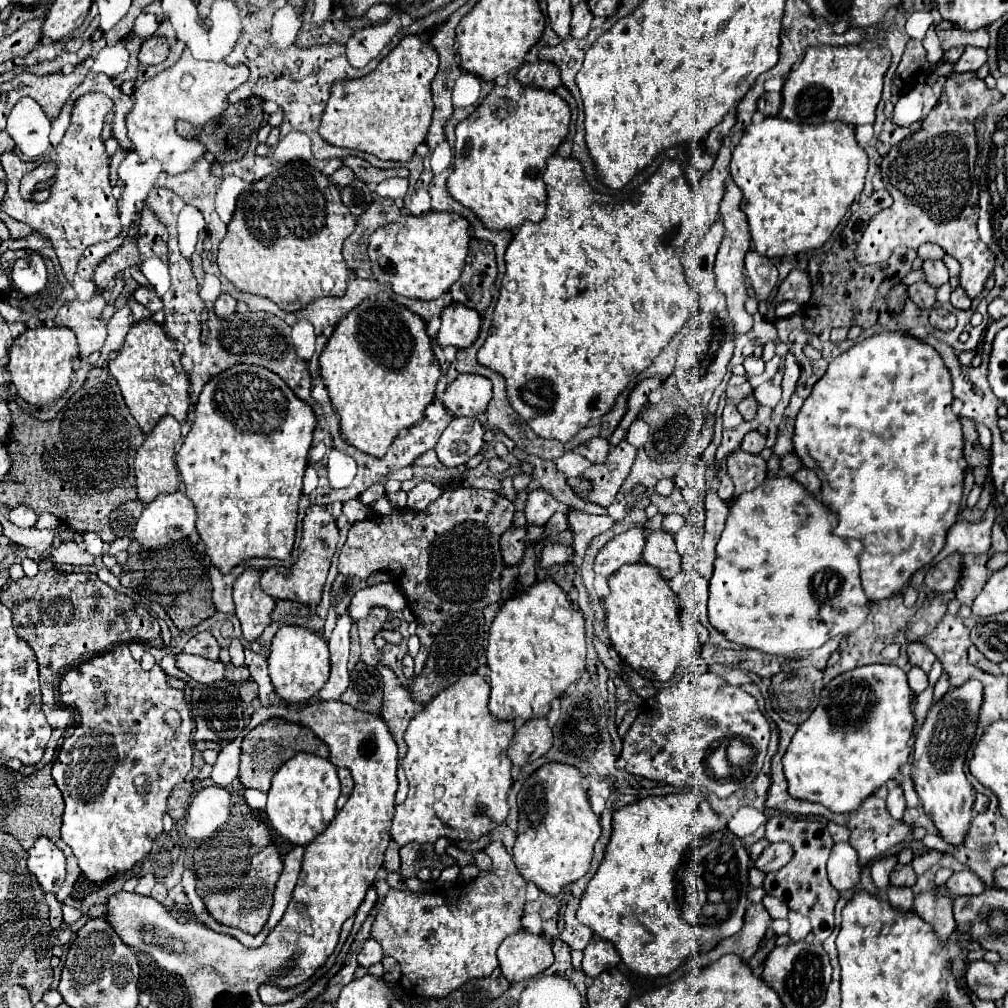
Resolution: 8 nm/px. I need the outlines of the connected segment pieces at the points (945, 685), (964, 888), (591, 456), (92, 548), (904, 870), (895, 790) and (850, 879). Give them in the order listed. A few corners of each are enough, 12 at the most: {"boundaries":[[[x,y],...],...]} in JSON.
{"boundaries":[[[943,672],[934,686],[934,701],[950,689],[949,678]],[[970,869],[946,883],[950,895],[976,895],[986,889]],[[594,437],[572,449],[590,463],[602,463],[610,445],[602,437]],[[84,533],[86,551],[102,555],[98,533]],[[898,863],[890,873],[892,885],[912,887],[916,873],[912,865]],[[900,785],[888,791],[890,815],[902,819],[906,809]],[[836,843],[828,859],[828,879],[838,891],[860,879],[850,843]]]}

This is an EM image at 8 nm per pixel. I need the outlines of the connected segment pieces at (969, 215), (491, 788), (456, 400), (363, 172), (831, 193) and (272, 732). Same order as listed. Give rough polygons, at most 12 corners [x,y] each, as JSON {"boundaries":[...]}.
{"boundaries":[[[946,79],[880,163],[894,199],[856,259],[940,245],[974,299],[994,269],[976,231],[974,119],[1002,93]],[[464,673],[412,717],[398,845],[508,815],[512,721]],[[460,375],[442,395],[456,417],[484,413],[492,381]],[[346,157],[350,167],[368,185],[390,177],[408,177],[406,167],[376,169],[366,159]],[[750,123],[730,173],[756,253],[822,247],[860,195],[848,123]],[[278,717],[244,737],[242,785],[268,791],[294,753],[330,757],[308,727]]]}

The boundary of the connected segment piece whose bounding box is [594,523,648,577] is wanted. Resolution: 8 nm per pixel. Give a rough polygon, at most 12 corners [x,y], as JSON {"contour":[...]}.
{"contour":[[642,523],[612,537],[596,555],[594,573],[610,577],[642,557]]}

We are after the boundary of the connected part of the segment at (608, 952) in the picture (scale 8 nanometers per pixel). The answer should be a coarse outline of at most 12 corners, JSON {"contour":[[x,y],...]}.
{"contour":[[604,939],[590,941],[584,949],[582,971],[598,977],[616,967],[620,955]]}

